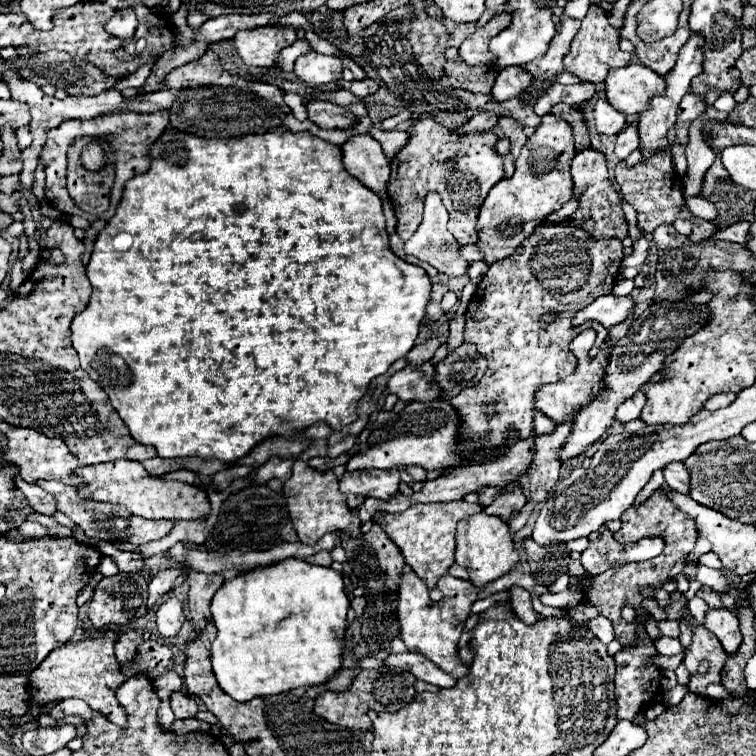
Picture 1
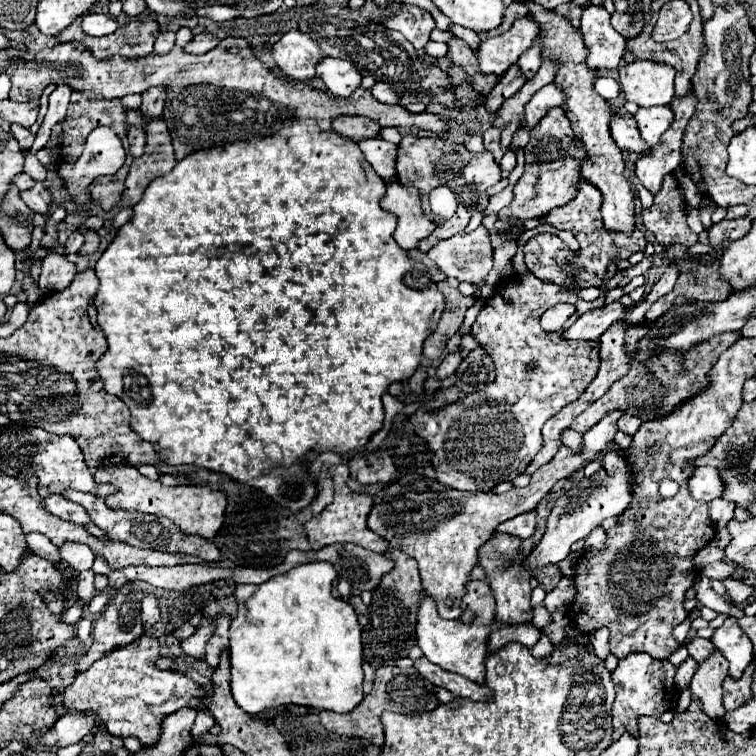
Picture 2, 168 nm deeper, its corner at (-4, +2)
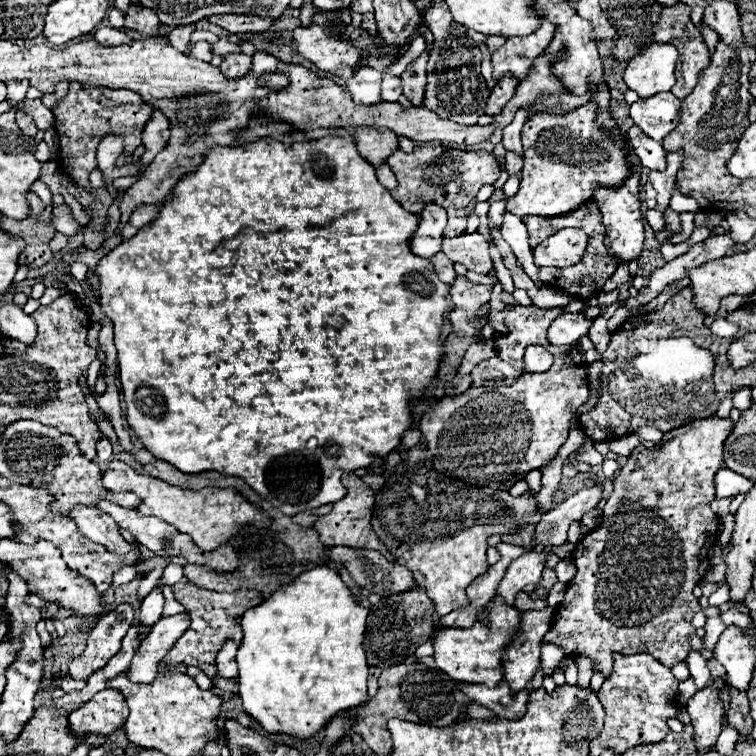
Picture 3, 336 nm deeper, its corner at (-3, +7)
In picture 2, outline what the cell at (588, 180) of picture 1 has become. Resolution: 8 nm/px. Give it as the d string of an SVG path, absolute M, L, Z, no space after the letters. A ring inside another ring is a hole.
M589 182L579 184L579 194L565 206L559 206L551 210L551 214L543 216L543 224L551 224L561 230L569 230L575 234L577 242L581 244L579 251L575 253L575 274L565 274L565 286L577 286L577 288L589 288L589 286L603 286L603 278L607 274L607 268L611 262L619 262L629 258L631 254L645 250L645 236L635 230L635 234L607 234L603 230L603 220L601 220L601 194L591 186Z

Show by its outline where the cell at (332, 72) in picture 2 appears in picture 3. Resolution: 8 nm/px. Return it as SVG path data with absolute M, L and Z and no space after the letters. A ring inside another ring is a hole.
M358 65L358 69L352 69L350 79L346 81L346 89L352 93L352 99L356 105L358 103L374 105L382 101L380 81L382 81L382 75L378 71L366 65Z

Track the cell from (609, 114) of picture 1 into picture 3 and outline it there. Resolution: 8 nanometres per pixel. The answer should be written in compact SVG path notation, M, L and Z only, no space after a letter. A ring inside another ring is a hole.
M632 125L628 129L628 143L644 167L660 169L660 171L666 169L666 151L662 143L646 137L638 125Z

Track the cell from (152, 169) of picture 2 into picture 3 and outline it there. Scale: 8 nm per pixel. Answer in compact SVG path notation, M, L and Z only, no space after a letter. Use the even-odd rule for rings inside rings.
M112 133L106 135L106 137L102 137L102 141L98 143L98 149L96 149L96 169L102 171L106 183L110 183L110 181L116 179L116 177L138 175L138 171L140 171L140 163L138 163L138 161L126 163L126 165L122 165L120 169L114 167L116 159L122 155L122 149L124 149L122 137L112 135Z

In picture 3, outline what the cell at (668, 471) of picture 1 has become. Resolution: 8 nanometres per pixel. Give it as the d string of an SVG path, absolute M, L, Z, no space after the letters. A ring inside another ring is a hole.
M722 467L718 469L716 477L714 477L714 489L716 489L716 497L734 497L738 493L748 493L752 489L754 481Z

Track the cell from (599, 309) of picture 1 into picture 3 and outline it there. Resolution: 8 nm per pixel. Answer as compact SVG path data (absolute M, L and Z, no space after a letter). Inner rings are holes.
M564 313L548 329L548 341L552 345L576 345L590 329L592 319L584 313Z

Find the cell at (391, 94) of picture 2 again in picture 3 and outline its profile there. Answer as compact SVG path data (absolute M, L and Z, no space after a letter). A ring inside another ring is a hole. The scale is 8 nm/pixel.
M430 30L424 31L422 34L422 37L426 41L426 49L422 52L422 54L420 55L420 57L418 57L418 59L414 59L414 61L412 61L412 63L410 63L410 65L408 65L408 69L406 69L406 71L404 71L404 73L402 73L402 75L400 75L400 79L402 79L402 95L406 95L406 99L410 99L410 103L412 103L412 105L422 105L422 99L424 99L424 87L426 87L426 66L427 66L427 62L429 59L429 55L426 50L427 50L428 45L434 41L434 36Z

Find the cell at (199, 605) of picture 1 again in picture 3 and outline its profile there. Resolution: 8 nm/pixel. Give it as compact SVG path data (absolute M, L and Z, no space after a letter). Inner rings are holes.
M226 641L222 645L222 649L218 651L216 657L216 667L218 667L218 675L226 677L226 679L234 679L238 677L238 667L236 667L236 649L238 645L234 645L234 641Z

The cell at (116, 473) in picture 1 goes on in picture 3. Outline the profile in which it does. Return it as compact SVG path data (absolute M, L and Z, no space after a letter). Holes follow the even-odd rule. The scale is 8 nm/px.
M110 463L108 471L104 473L104 485L106 487L110 485L108 487L110 491L134 491L142 501L136 507L136 513L154 515L154 517L160 517L162 521L174 525L180 533L190 535L202 551L212 551L218 545L226 543L238 531L238 525L246 525L246 523L270 525L270 517L262 509L250 505L232 487L228 487L228 489L204 487L200 491L182 489L182 487L174 487L162 479L138 473L138 471L134 471L134 467L130 467L126 463Z

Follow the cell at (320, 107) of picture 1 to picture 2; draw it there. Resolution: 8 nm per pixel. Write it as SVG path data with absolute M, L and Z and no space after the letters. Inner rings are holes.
M335 118L331 128L341 136L351 138L353 142L361 142L367 138L379 138L379 132L381 132L381 126L367 118Z

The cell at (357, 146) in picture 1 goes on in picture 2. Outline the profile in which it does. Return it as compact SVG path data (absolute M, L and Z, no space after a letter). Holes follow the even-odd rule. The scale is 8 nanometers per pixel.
M401 182L387 184L387 196L381 200L381 208L397 216L393 238L403 250L417 248L437 226L421 208L421 192L417 188L407 188Z

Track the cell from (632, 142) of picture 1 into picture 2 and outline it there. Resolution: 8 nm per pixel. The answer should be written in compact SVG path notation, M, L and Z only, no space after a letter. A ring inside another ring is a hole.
M651 106L651 108L639 108L635 112L635 122L639 126L639 132L641 132L641 138L649 144L649 146L655 146L663 132L671 126L671 122L675 120L675 114L671 110L671 106Z

